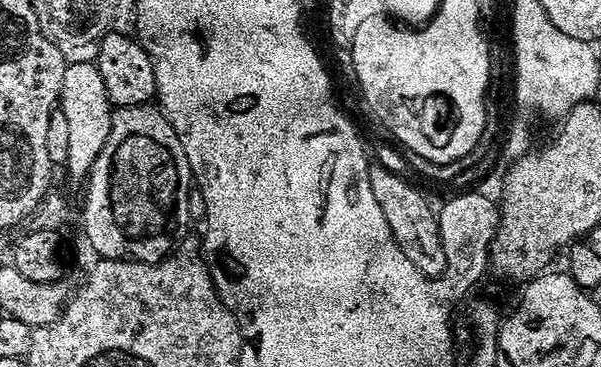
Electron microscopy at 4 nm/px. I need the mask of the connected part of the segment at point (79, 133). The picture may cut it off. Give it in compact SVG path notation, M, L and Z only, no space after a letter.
M95 61L65 64L58 107L68 121L70 155L66 172L70 180L83 182L94 167L94 159L98 159L98 151L106 147L114 112L113 103L106 95L106 83L102 83L102 75Z

